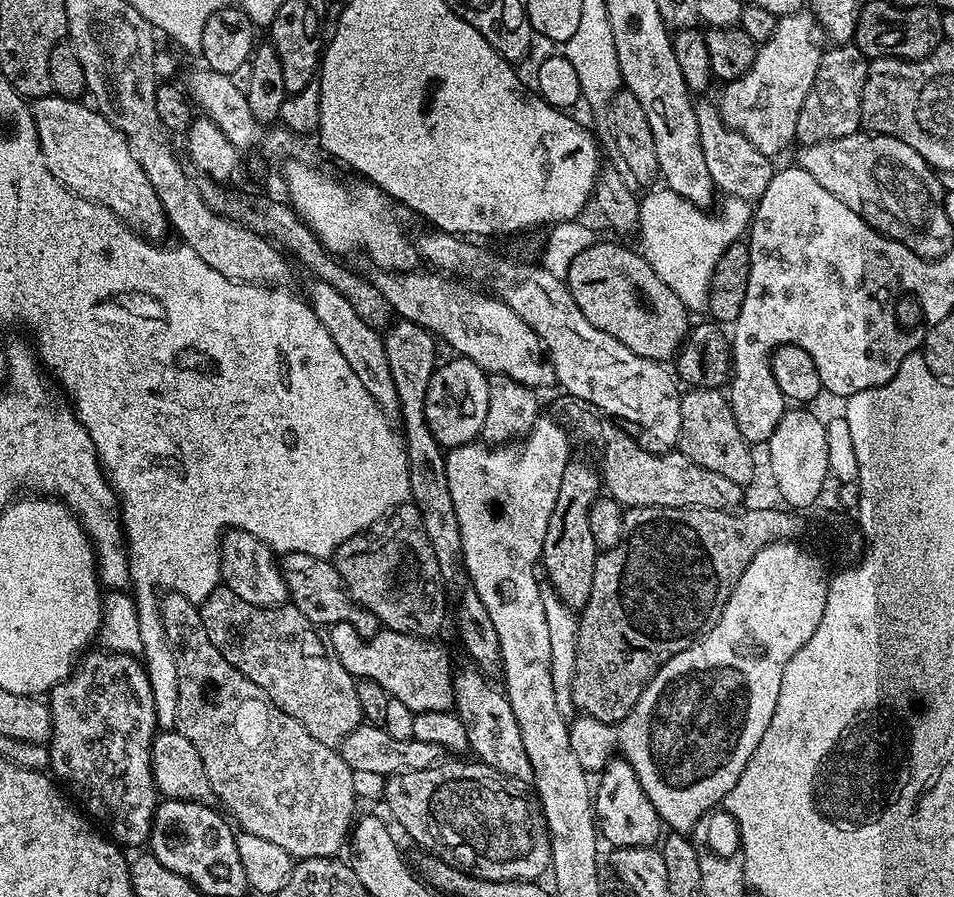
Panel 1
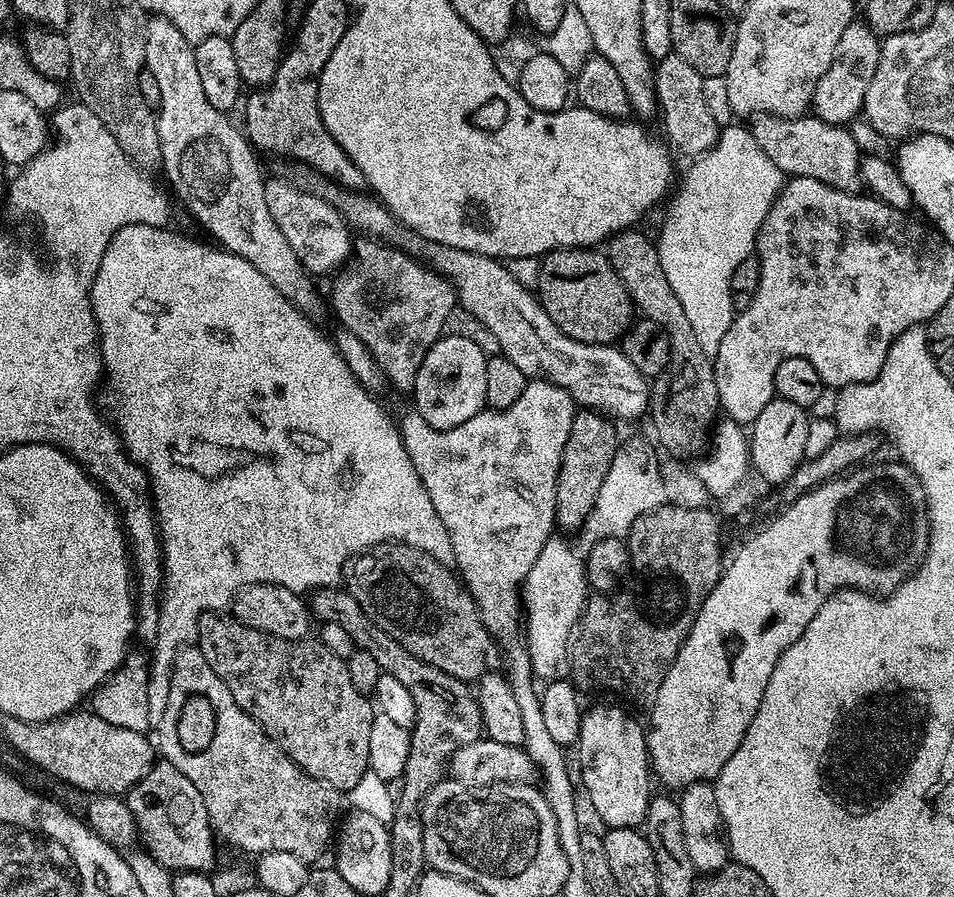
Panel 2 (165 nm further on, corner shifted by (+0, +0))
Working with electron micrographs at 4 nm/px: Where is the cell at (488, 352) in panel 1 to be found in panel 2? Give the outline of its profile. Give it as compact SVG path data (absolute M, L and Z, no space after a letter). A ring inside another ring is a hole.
M265 179L264 194L270 218L274 218L278 230L282 230L286 242L290 242L290 250L298 254L302 266L309 274L319 278L327 272L332 274L344 267L354 248L354 236L337 208L330 206L310 190L304 189L303 192L284 180Z

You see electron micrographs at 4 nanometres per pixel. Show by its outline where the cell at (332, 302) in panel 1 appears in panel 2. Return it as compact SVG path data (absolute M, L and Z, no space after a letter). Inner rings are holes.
M155 14L148 16L148 25L146 26L146 58L144 59L144 67L150 74L154 74L154 82L158 82L158 94L160 95L160 103L155 109L156 129L158 130L158 142L160 143L160 162L159 167L164 168L164 176L168 179L167 187L176 191L176 196L182 203L188 204L188 208L192 211L192 216L213 236L219 247L225 252L233 252L238 258L246 258L246 262L250 262L250 266L254 266L254 270L258 270L258 274L262 274L262 278L266 278L266 282L270 282L270 286L274 286L274 290L278 290L278 294L282 294L294 307L299 308L301 312L311 313L311 308L316 304L316 288L313 277L304 269L302 262L298 258L298 254L294 254L294 250L290 250L290 242L286 242L286 238L282 234L282 230L278 230L274 218L270 218L270 209L266 206L266 196L264 194L265 177L260 176L260 164L256 161L257 153L251 144L248 143L248 137L244 135L239 127L236 128L228 121L229 117L223 112L219 112L214 106L210 106L210 102L206 102L206 94L202 94L202 78L198 74L198 66L194 62L195 47L189 40L182 38L182 33L178 30L178 26L174 26L174 22L170 22L165 16L157 16Z

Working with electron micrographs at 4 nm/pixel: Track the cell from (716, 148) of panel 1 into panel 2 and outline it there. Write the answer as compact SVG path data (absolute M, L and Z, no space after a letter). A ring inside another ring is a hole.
M675 54L667 56L665 60L659 61L659 63L655 65L654 71L656 74L656 98L658 101L658 120L661 120L661 122L664 123L664 132L666 135L668 135L669 140L667 140L667 143L671 145L673 149L675 149L674 147L676 147L678 151L685 152L685 154L688 155L688 158L695 158L697 156L700 156L704 152L709 152L709 150L711 150L712 147L715 146L716 139L720 137L721 125L719 123L716 124L716 116L714 113L712 113L712 108L710 105L708 105L707 98L704 97L704 84L706 84L705 77L700 76L698 74L698 70L694 70L694 66L690 66L690 62L686 62L686 58L682 58L681 56L677 56Z

